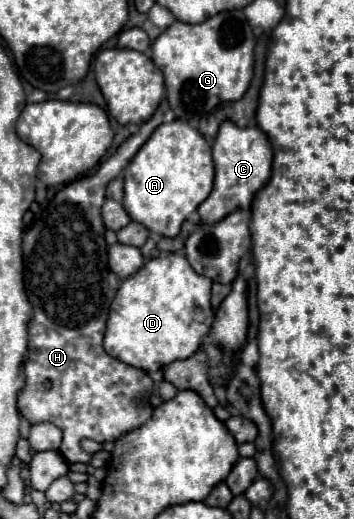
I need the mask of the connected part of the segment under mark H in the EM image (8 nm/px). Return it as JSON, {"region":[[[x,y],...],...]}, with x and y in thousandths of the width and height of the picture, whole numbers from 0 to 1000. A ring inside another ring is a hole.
{"region":[[[463,191],[463,195],[452,198],[452,206],[441,210],[441,218],[435,218],[412,237],[395,241],[390,256],[367,260],[367,264],[333,283],[333,291],[328,291],[305,310],[294,310],[294,314],[282,318],[282,326],[277,326],[266,337],[243,337],[243,341],[215,345],[215,349],[192,353],[186,360],[175,360],[175,364],[153,376],[153,383],[136,391],[136,414],[119,418],[119,422],[107,422],[102,430],[90,430],[90,434],[73,441],[73,449],[68,449],[68,476],[73,476],[73,480],[68,480],[68,545],[73,545],[79,580],[85,580],[85,588],[90,588],[90,615],[79,618],[79,692],[73,692],[73,699],[68,699],[68,726],[73,726],[73,738],[68,738],[68,746],[56,750],[56,757],[51,757],[45,780],[51,780],[51,792],[56,792],[85,815],[147,811],[158,823],[175,827],[181,850],[175,850],[175,857],[169,857],[169,873],[175,873],[175,881],[181,881],[192,892],[249,892],[249,888],[254,888],[254,877],[249,877],[243,869],[232,869],[232,861],[226,861],[226,850],[232,850],[232,846],[266,846],[266,850],[277,850],[277,854],[328,850],[328,842],[339,842],[339,838],[356,834],[362,827],[395,823],[395,819],[401,819],[407,811],[418,811],[418,803],[429,800],[429,780],[424,780],[418,769],[424,769],[424,757],[429,757],[429,742],[435,742],[435,738],[429,738],[424,723],[418,723],[412,715],[390,711],[390,707],[367,707],[367,703],[356,703],[356,699],[345,699],[345,696],[311,688],[311,684],[294,676],[294,669],[288,669],[288,649],[294,649],[299,615],[305,615],[305,588],[311,588],[316,572],[328,568],[333,534],[305,518],[305,480],[299,480],[299,464],[294,464],[294,445],[299,445],[299,441],[294,441],[294,430],[288,430],[288,418],[282,418],[282,395],[294,391],[299,356],[305,356],[322,341],[333,341],[333,337],[345,333],[345,326],[362,318],[362,310],[384,299],[384,287],[395,287],[395,279],[407,279],[407,272],[429,260],[429,252],[441,249],[441,241],[458,237],[458,229],[463,229],[463,210],[469,210],[469,206],[475,206],[475,198],[469,198],[469,191]],[[130,734],[147,738],[141,750],[124,742]]]}

